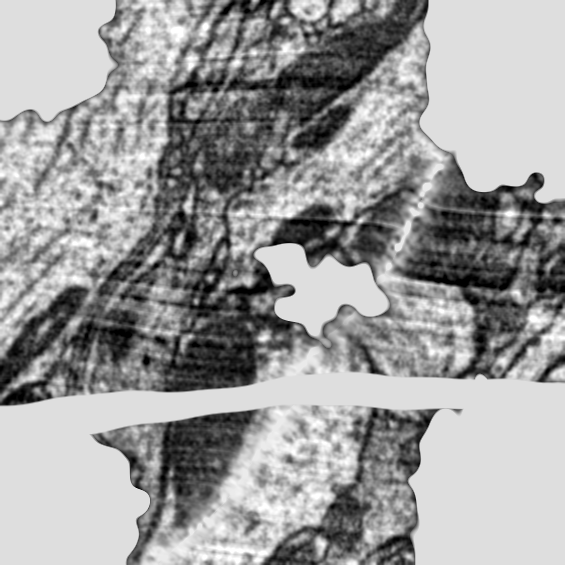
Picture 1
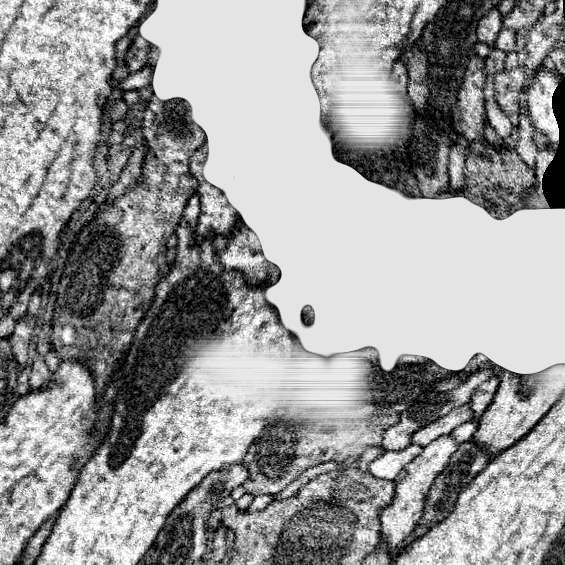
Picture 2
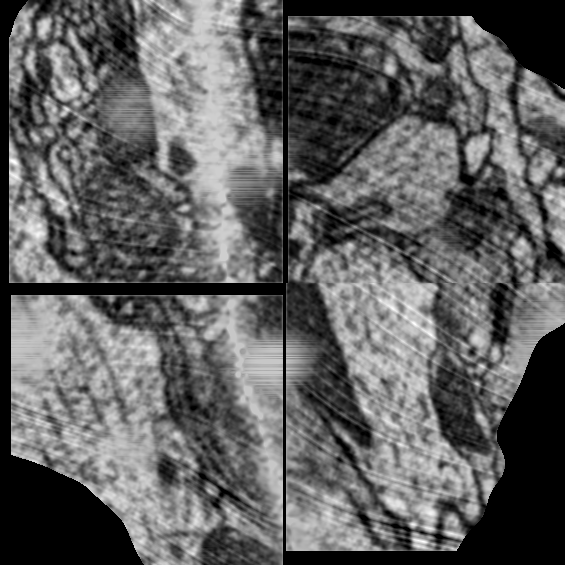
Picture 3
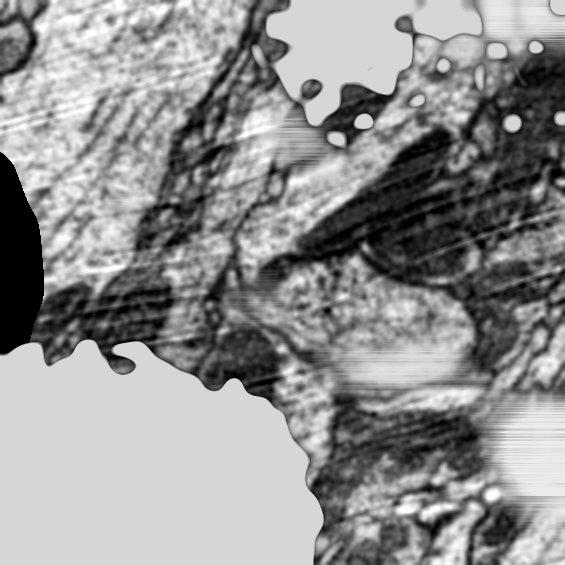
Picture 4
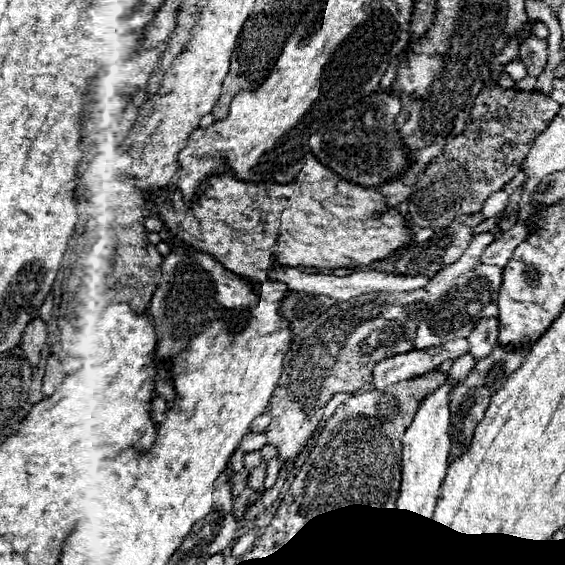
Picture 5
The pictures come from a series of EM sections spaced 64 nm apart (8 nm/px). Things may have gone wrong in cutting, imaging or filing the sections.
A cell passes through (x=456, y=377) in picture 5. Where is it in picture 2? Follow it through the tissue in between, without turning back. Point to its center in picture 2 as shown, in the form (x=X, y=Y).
(x=463, y=434)

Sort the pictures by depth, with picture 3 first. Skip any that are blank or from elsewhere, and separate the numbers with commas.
3, 1, 2, 4, 5

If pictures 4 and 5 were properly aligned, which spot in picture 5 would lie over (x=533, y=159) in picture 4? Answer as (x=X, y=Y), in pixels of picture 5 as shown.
(x=481, y=58)

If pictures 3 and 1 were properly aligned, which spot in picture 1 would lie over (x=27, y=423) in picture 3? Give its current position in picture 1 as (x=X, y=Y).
(x=34, y=186)

